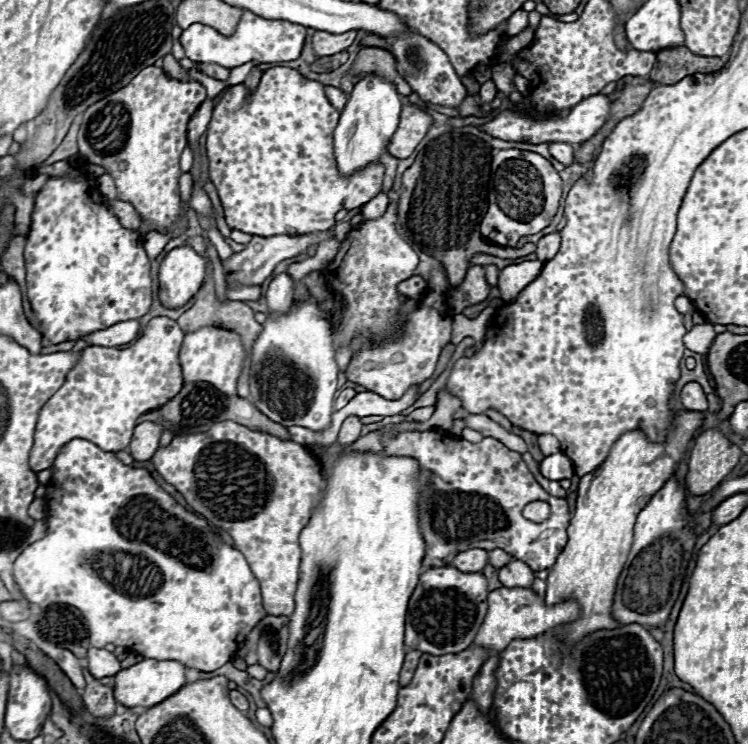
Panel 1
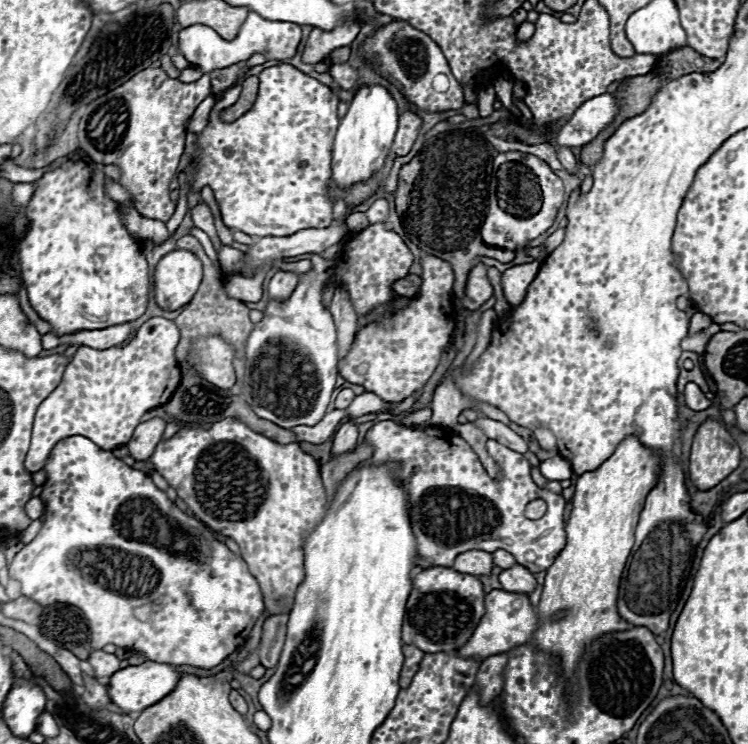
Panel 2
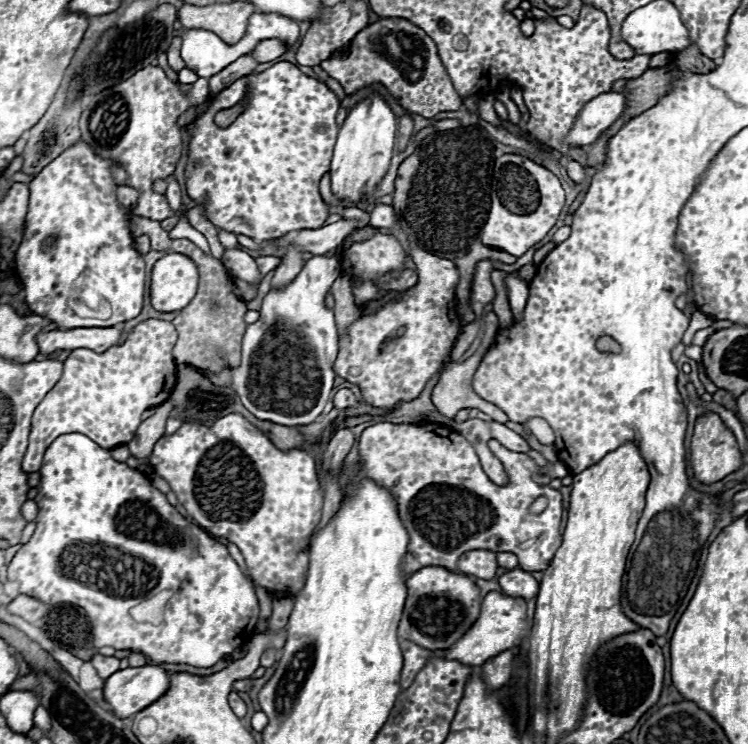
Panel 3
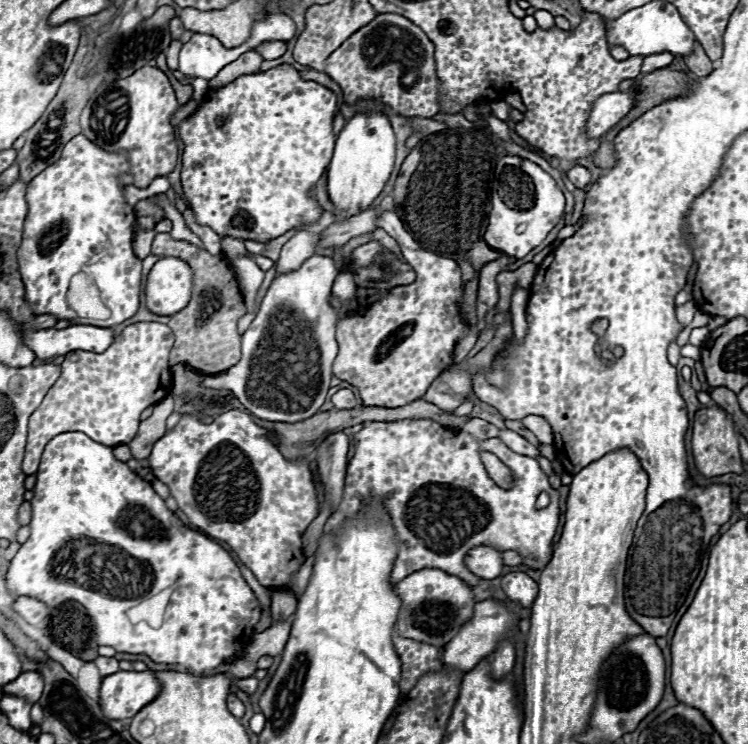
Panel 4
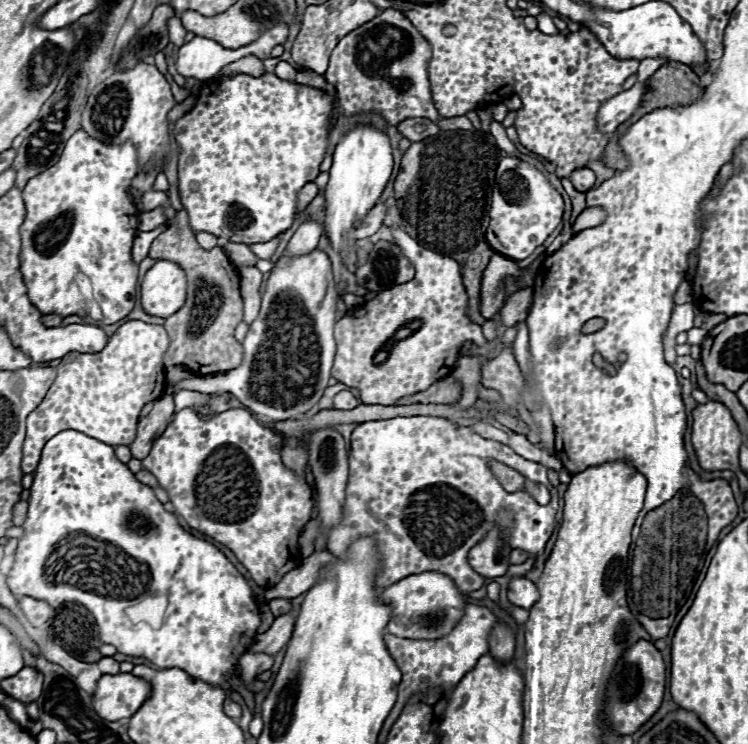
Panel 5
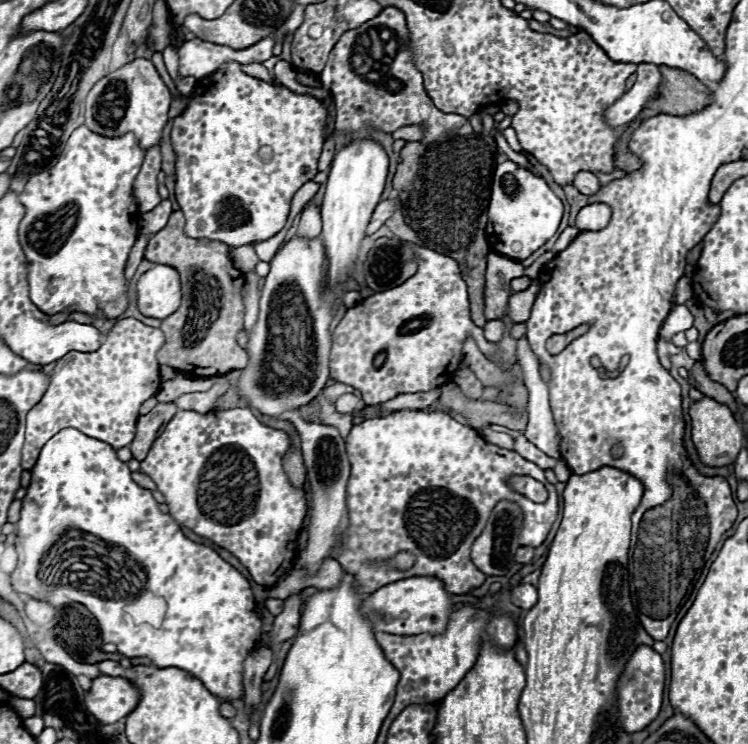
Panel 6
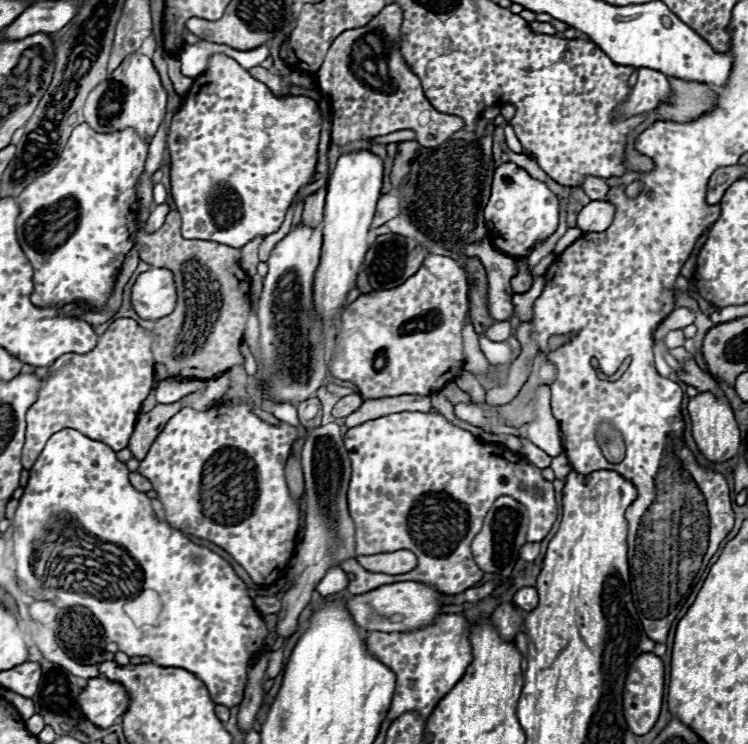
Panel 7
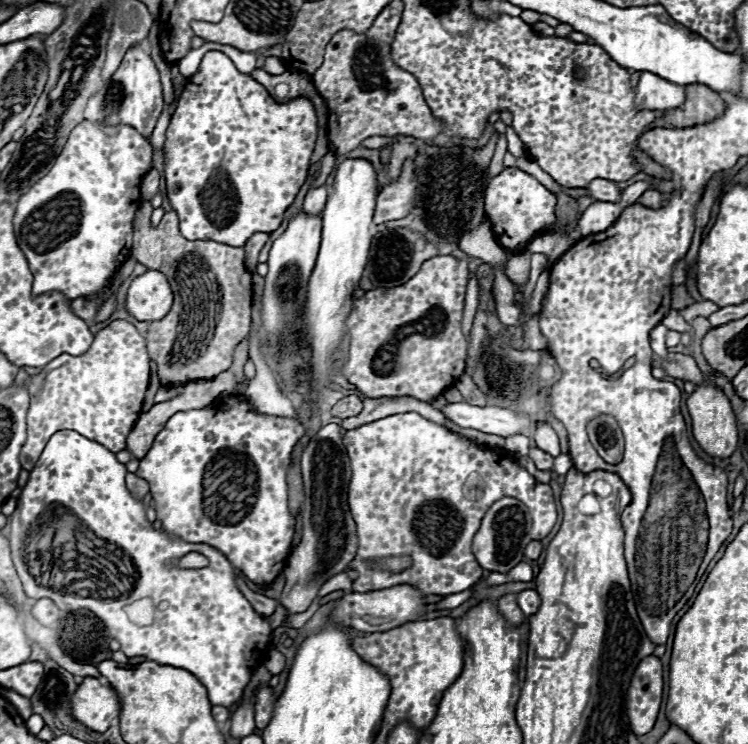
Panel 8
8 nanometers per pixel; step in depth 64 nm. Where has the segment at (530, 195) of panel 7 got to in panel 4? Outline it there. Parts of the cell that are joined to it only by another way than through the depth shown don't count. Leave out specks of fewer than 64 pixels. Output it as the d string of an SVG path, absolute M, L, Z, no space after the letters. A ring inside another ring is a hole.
M520 156L500 158L496 162L494 178L492 210L488 216L484 242L508 256L524 258L560 222L564 212L564 194L548 172Z

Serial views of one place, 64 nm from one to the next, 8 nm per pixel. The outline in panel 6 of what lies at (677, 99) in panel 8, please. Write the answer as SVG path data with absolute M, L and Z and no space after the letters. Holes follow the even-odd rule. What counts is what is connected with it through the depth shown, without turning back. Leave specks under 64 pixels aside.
M644 62L642 66L638 66L636 74L638 74L636 84L604 110L604 118L610 128L618 128L634 120L644 110L646 102L656 98L658 84L662 82L658 66Z

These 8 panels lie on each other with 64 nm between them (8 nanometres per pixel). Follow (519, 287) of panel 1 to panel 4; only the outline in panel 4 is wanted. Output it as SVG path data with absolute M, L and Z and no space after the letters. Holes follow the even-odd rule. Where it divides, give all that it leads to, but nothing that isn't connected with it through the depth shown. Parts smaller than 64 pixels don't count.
M514 288L512 294L512 326L514 326L514 336L518 340L524 340L526 336L526 320L524 320L524 310L528 302L528 290L526 288Z

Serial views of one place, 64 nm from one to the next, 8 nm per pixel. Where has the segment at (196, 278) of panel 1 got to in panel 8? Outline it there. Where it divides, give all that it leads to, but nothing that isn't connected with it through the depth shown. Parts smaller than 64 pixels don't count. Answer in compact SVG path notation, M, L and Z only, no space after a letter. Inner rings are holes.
M148 270L138 276L130 288L126 298L126 308L136 320L162 320L174 302L174 294L170 290L168 278L158 270Z

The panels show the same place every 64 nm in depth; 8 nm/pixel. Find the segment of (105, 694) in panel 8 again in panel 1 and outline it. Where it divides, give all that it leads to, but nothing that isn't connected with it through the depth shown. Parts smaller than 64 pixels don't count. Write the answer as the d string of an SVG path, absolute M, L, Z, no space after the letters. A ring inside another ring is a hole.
M146 658L126 670L120 670L116 674L116 686L114 686L114 698L124 704L126 708L136 708L136 706L146 706L152 708L160 702L164 702L168 696L176 694L188 680L186 680L186 670L188 666L182 662L174 660L152 660Z

